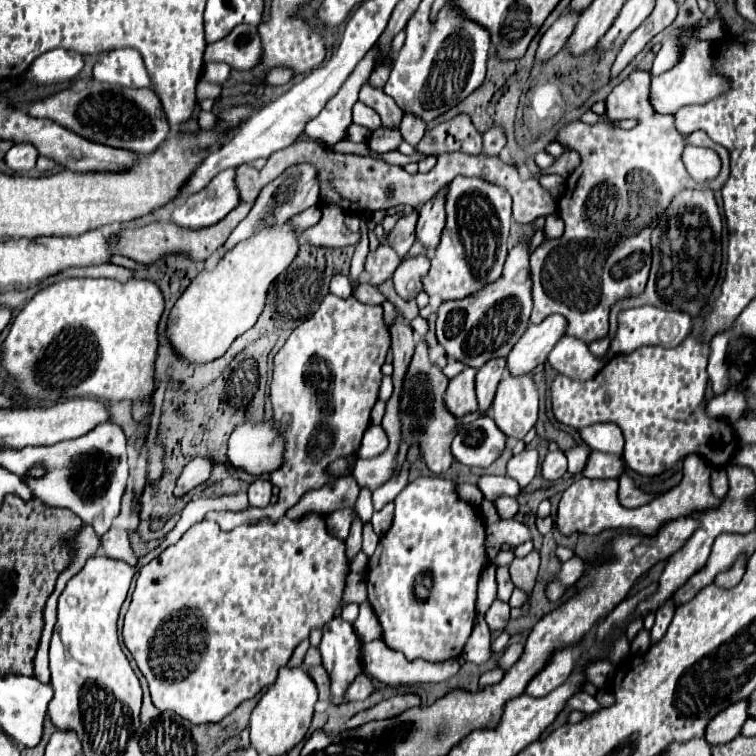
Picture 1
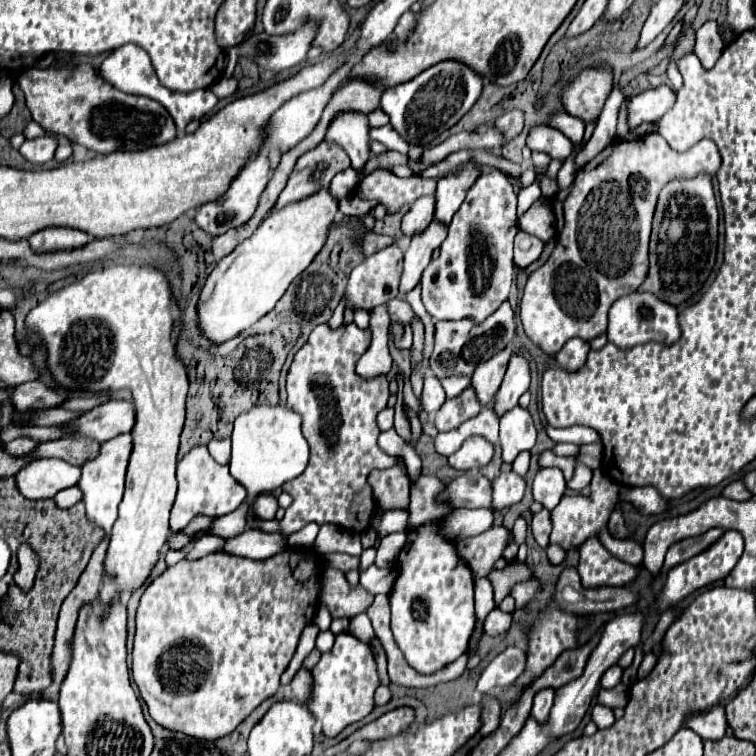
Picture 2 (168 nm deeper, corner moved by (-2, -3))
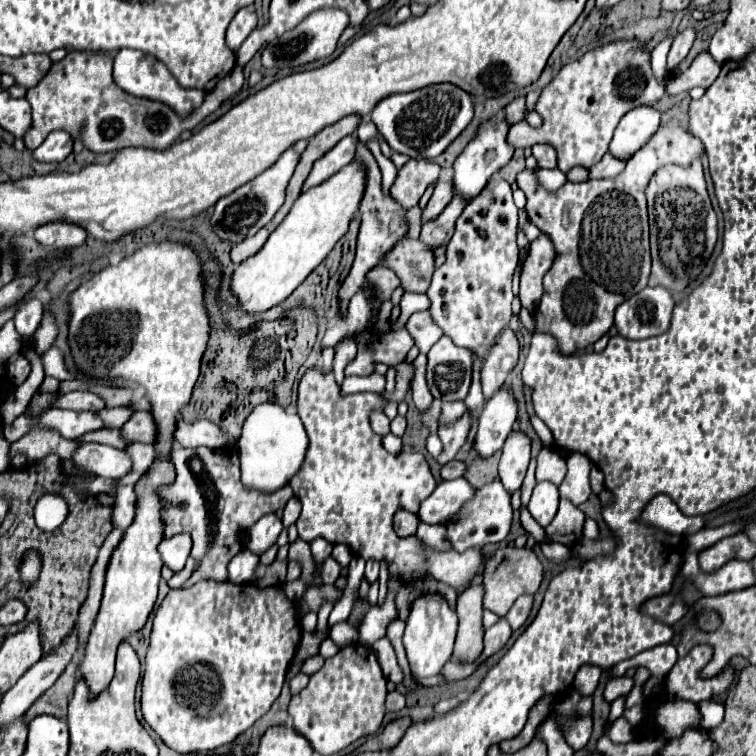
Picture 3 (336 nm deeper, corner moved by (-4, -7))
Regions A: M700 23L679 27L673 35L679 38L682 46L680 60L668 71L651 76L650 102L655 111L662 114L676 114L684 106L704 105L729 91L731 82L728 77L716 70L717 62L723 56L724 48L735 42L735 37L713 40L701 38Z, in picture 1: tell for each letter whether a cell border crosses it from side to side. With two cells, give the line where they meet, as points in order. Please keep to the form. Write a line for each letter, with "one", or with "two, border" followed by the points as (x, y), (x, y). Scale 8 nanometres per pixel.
A: one

